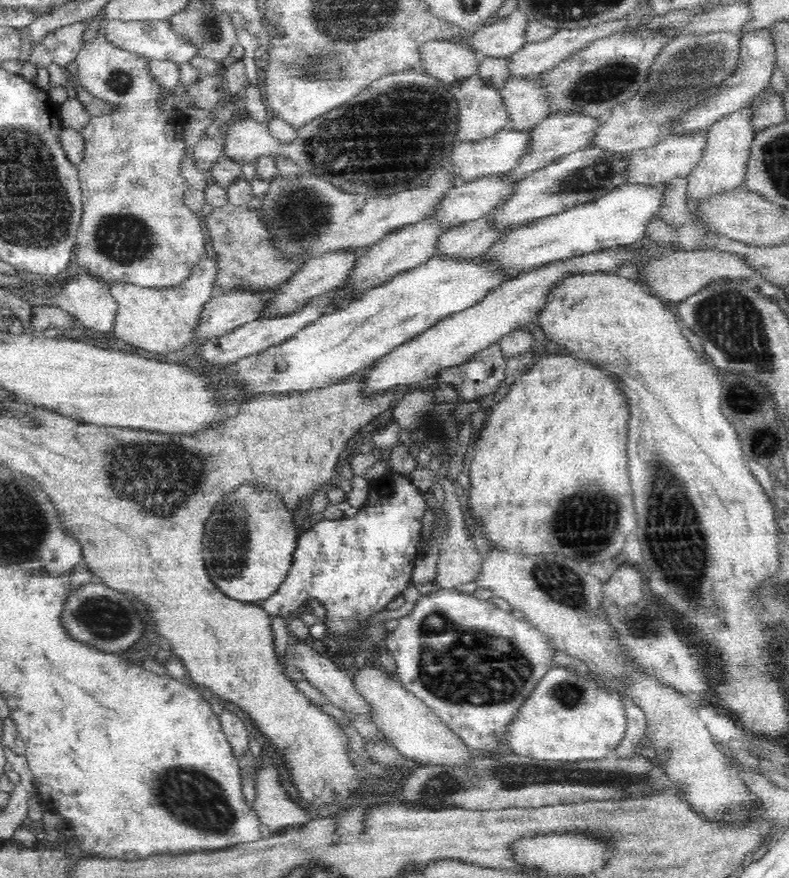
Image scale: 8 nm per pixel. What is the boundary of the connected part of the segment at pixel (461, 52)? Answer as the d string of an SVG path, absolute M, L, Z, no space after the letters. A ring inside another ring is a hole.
M428 40L418 46L418 71L443 86L452 87L474 75L480 59L476 53L455 40Z

